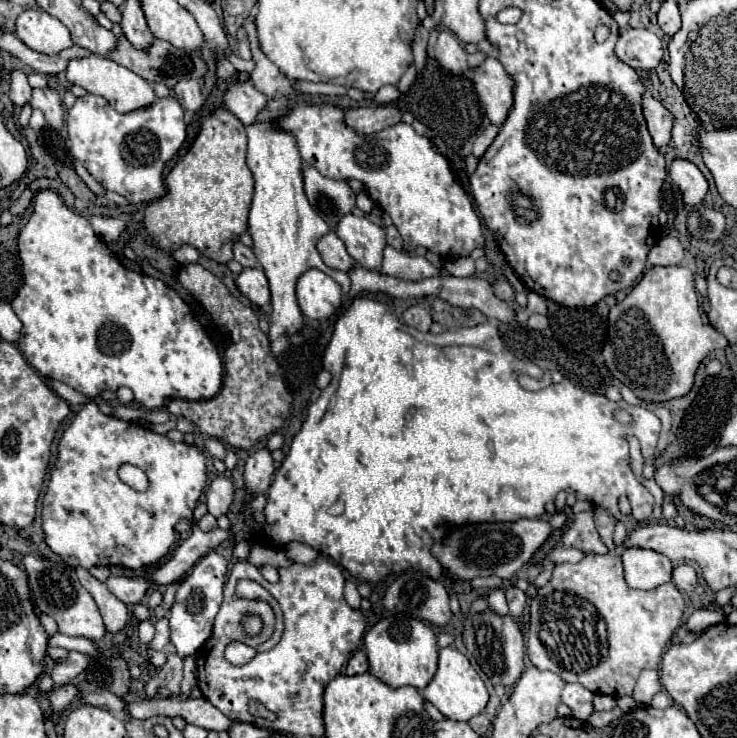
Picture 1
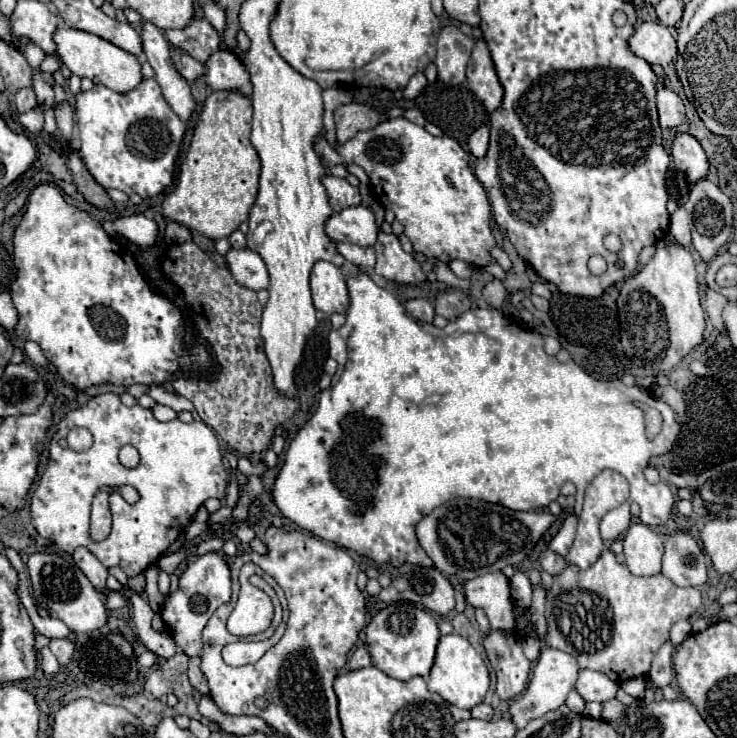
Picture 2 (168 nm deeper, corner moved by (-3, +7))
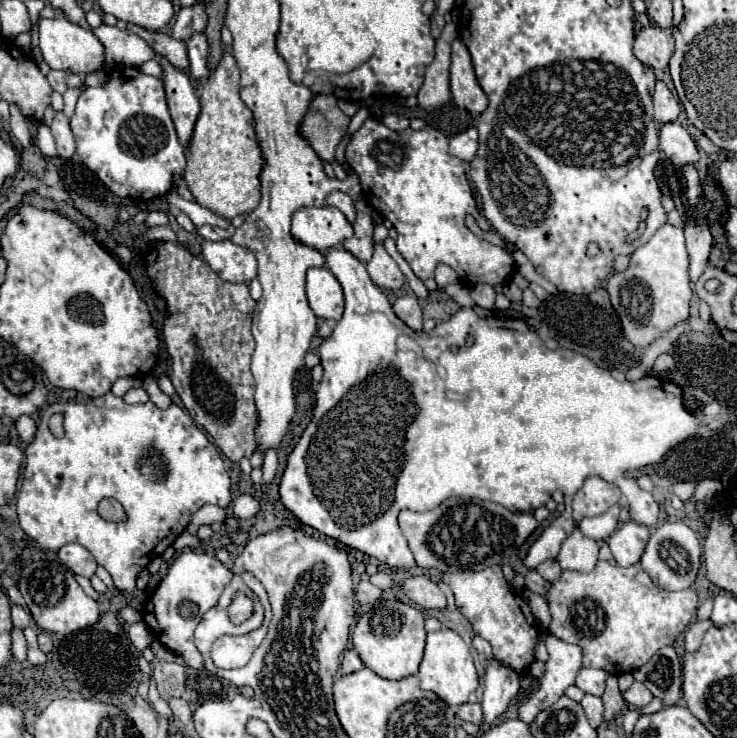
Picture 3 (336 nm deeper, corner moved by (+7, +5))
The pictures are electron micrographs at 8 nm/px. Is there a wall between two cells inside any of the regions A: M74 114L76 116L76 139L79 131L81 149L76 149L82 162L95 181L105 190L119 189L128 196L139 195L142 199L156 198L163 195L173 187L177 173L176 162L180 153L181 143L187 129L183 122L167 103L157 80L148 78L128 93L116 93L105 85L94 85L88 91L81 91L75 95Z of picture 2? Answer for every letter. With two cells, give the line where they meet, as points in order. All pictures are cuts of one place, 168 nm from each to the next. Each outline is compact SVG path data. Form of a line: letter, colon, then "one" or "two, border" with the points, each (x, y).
A: one

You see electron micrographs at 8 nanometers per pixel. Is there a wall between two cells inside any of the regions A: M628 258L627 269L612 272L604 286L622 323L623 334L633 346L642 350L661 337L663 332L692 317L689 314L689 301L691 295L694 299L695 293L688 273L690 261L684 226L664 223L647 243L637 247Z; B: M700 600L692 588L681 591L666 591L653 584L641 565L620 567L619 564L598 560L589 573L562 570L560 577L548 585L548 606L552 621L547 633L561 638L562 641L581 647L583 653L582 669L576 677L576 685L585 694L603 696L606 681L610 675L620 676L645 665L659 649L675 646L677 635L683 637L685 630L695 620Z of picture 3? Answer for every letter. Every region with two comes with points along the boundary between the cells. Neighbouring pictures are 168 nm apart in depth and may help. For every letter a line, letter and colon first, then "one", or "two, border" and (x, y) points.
A: one
B: two, border (582, 668), (603, 668), (610, 674)

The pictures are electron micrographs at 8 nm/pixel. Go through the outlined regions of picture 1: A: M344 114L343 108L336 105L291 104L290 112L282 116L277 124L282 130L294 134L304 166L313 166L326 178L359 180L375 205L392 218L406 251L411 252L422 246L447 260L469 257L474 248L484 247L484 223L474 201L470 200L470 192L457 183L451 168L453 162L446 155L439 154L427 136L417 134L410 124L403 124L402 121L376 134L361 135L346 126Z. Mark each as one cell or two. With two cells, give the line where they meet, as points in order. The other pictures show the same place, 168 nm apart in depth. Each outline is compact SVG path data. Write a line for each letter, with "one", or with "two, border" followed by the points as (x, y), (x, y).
A: one

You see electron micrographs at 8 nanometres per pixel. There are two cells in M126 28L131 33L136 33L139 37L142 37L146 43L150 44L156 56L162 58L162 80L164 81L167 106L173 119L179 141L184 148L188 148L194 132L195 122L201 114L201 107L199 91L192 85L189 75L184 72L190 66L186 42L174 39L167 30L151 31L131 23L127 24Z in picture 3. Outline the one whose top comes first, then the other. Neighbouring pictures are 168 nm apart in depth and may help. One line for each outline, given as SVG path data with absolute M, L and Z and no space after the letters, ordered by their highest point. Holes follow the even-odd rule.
M127 24L127 30L142 37L146 43L150 44L156 56L165 58L169 64L177 70L186 70L190 66L186 42L174 39L169 31L151 31L134 24Z
M165 58L161 59L161 64L163 67L162 80L164 81L167 106L173 119L179 141L184 148L188 148L194 132L195 122L201 114L199 91L192 85L189 75L184 70L177 70Z

